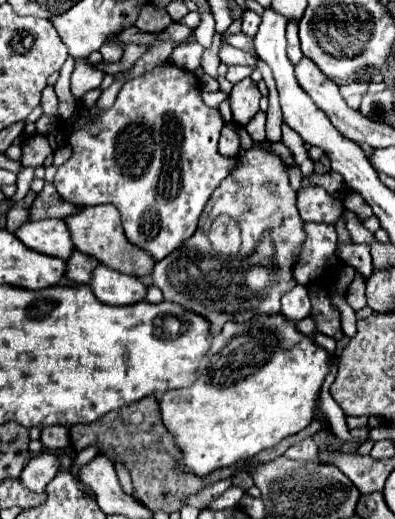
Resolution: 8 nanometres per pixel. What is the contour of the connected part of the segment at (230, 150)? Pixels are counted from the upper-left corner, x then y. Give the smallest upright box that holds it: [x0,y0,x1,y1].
[219,124,239,158]

